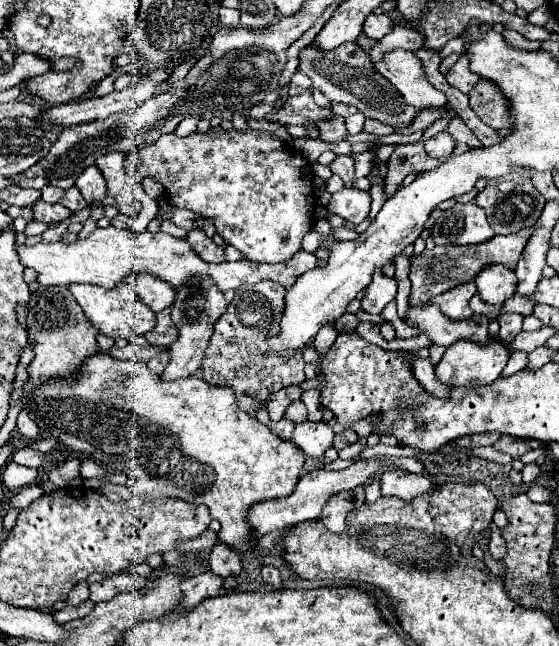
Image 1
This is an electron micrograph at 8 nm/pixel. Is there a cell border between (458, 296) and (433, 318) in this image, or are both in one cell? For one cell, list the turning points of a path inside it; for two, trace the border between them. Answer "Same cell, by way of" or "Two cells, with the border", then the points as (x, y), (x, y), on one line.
Two cells, with the border (428, 302), (438, 305), (441, 313), (444, 313), (453, 321), (464, 321), (474, 314)

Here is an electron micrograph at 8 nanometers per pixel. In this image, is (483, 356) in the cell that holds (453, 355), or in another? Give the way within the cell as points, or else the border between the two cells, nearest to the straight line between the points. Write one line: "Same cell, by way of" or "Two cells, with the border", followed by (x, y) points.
Same cell, by way of (468, 355)

